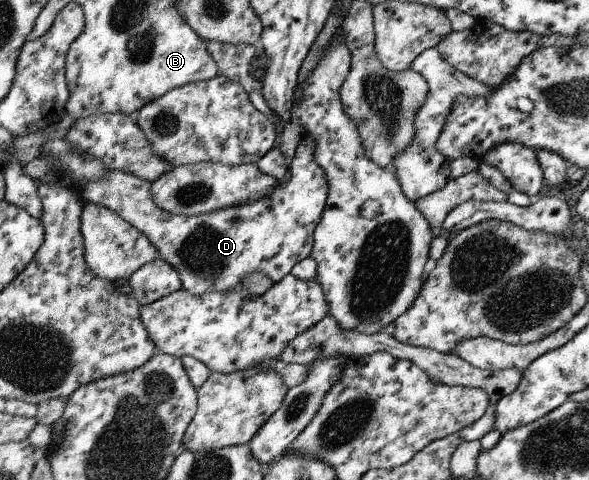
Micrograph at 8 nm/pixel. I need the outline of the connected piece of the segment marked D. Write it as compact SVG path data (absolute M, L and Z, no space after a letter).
M313 138L301 139L288 169L291 175L285 185L278 187L277 184L263 198L196 216L193 213L176 215L158 208L152 199L151 184L147 180L122 171L108 170L103 180L82 184L81 193L78 196L82 202L89 201L109 208L132 224L156 248L159 257L176 269L181 279L181 288L198 296L205 292L231 290L233 286L240 284L244 275L251 272L265 274L274 284L289 274L293 265L311 254L312 235L324 211L328 193L328 182L322 165L314 159Z

